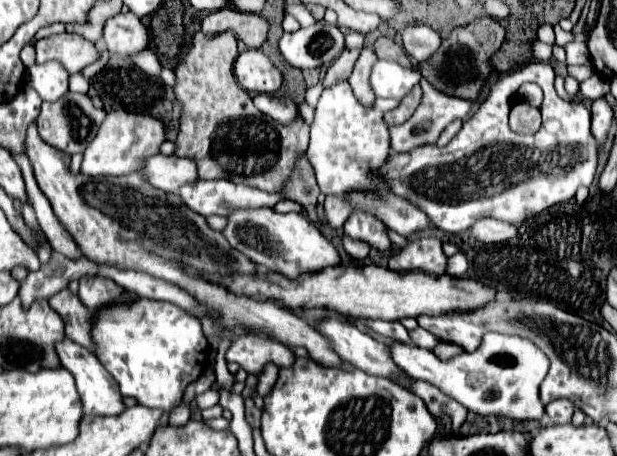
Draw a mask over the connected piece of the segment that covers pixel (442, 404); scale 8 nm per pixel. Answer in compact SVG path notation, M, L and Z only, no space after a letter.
M411 380L411 384L413 384L413 392L425 402L427 409L433 417L438 419L444 415L449 415L453 420L453 424L455 424L455 428L465 422L461 404L457 404L455 400L445 396L441 390L433 388L431 384L425 384L421 380Z

